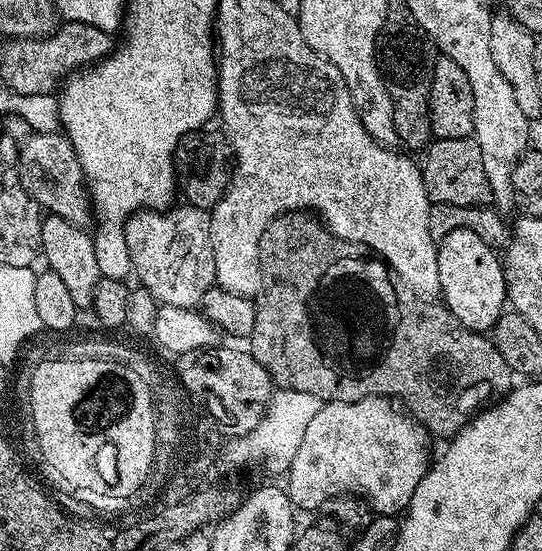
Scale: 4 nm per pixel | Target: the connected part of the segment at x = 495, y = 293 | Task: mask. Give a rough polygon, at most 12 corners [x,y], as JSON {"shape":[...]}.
{"shape":[[467,228],[437,243],[444,309],[492,331],[507,309],[501,256]]}

